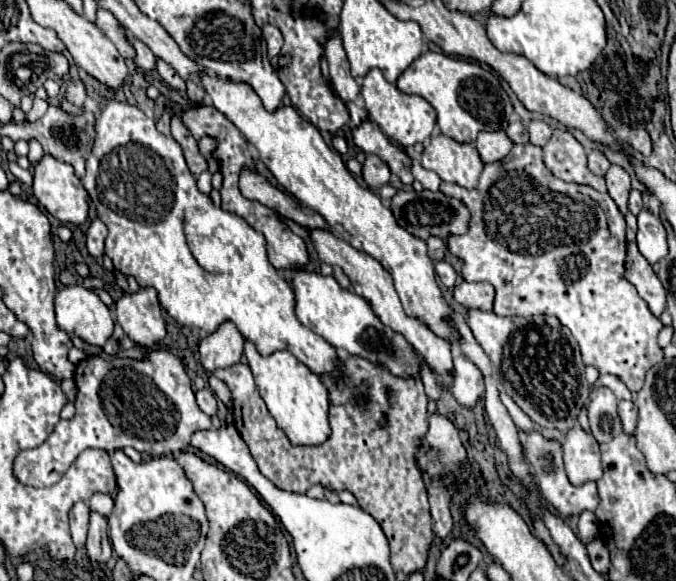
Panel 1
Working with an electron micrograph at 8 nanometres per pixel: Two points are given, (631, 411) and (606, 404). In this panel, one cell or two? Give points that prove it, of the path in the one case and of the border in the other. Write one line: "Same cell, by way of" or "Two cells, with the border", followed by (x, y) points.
Two cells, with the border (619, 401), (617, 405), (617, 411), (619, 412), (619, 417), (623, 426), (623, 433)

